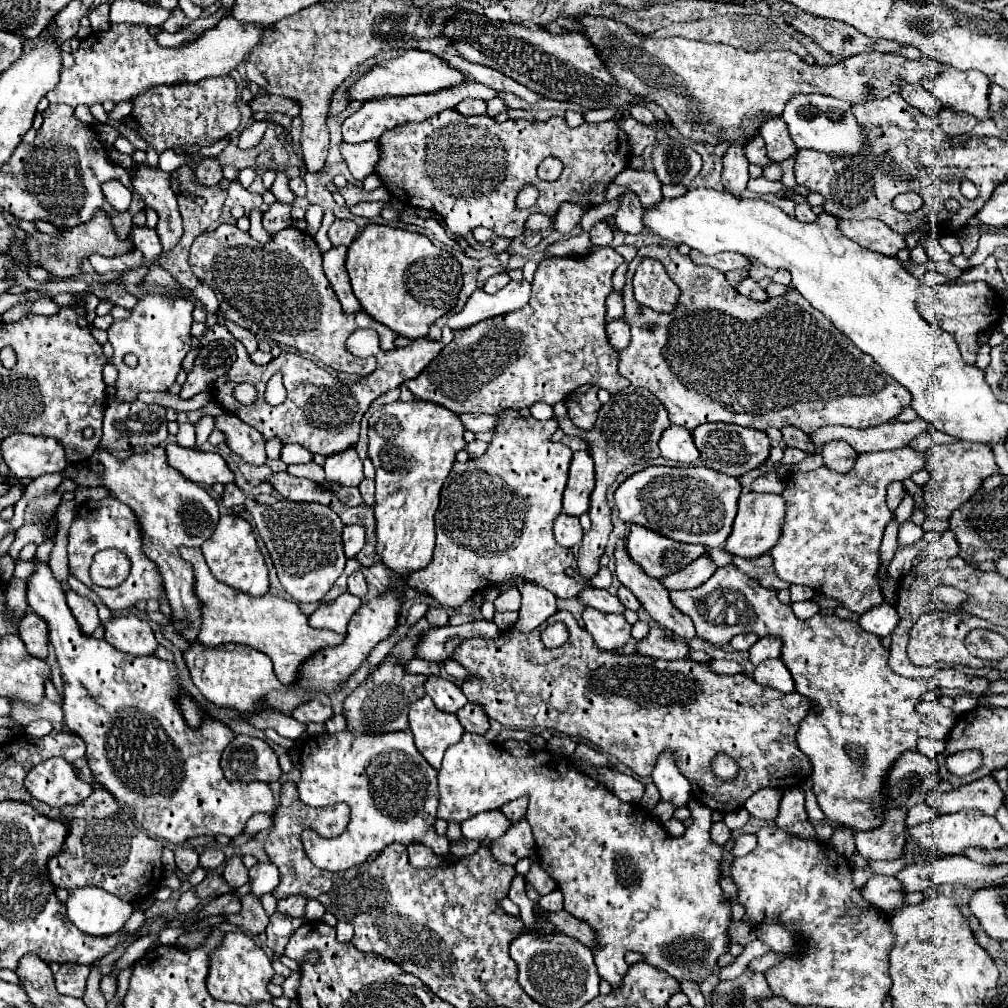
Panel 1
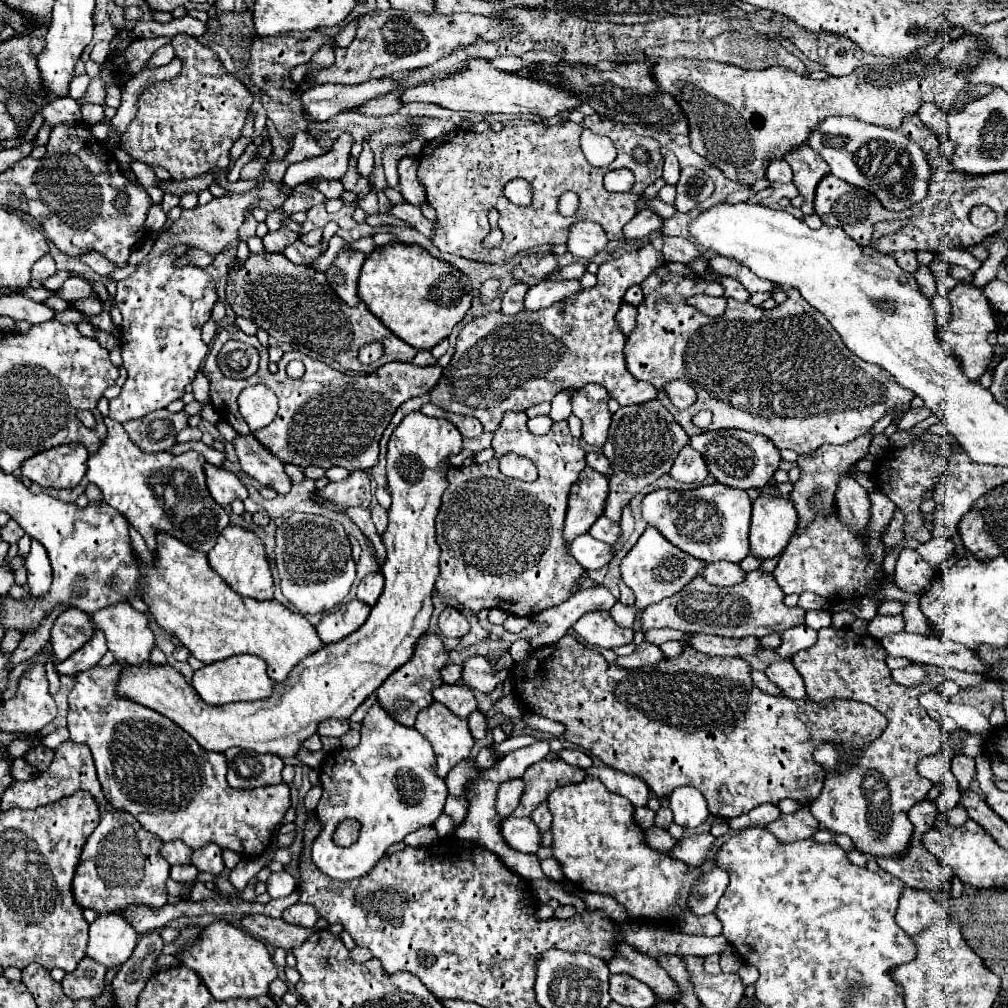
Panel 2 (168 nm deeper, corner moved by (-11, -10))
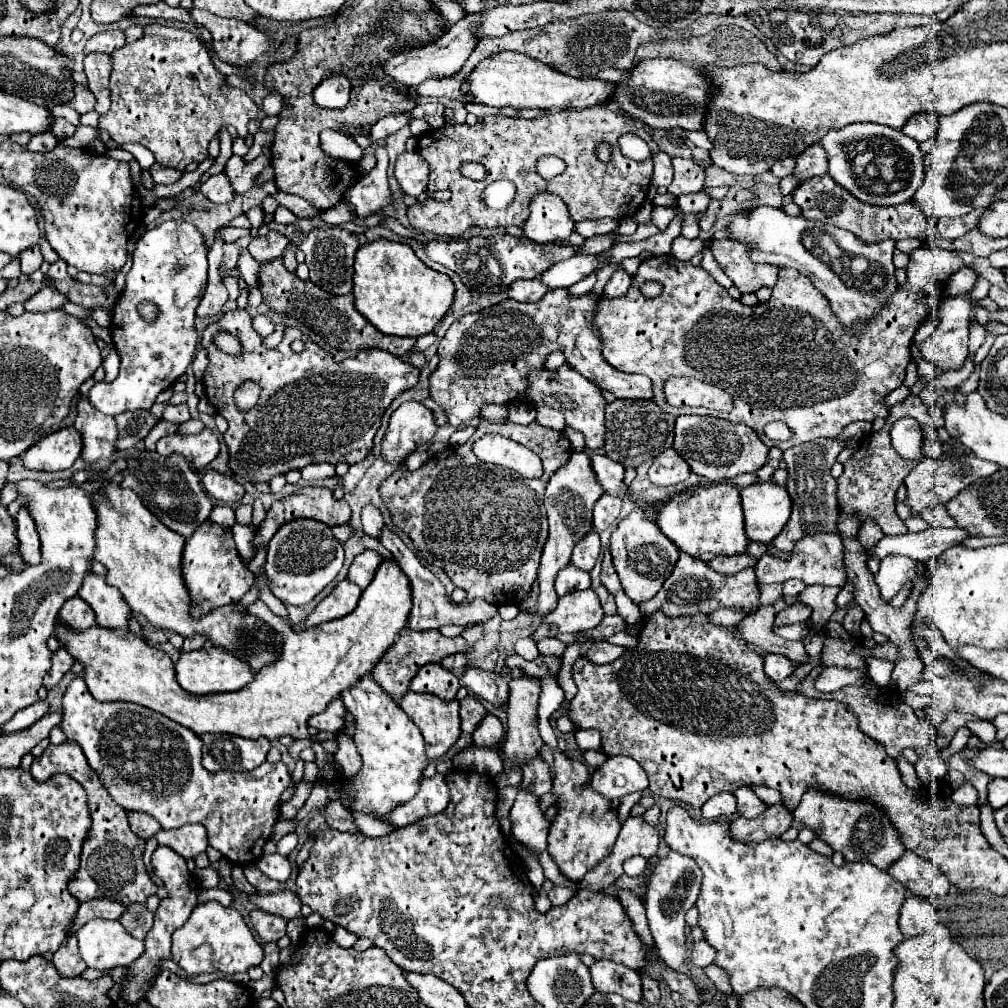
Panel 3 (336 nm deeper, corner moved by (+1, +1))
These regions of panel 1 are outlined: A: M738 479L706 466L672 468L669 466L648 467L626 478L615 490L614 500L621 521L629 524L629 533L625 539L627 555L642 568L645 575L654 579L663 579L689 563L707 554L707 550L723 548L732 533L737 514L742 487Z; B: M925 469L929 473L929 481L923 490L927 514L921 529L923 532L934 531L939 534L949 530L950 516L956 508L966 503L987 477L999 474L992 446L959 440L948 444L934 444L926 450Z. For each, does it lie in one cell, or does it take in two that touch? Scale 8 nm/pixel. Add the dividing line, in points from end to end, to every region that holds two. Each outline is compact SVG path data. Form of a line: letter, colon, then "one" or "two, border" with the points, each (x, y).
A: two, border (630, 525), (632, 523), (641, 524), (674, 540), (703, 545), (707, 549)
B: one

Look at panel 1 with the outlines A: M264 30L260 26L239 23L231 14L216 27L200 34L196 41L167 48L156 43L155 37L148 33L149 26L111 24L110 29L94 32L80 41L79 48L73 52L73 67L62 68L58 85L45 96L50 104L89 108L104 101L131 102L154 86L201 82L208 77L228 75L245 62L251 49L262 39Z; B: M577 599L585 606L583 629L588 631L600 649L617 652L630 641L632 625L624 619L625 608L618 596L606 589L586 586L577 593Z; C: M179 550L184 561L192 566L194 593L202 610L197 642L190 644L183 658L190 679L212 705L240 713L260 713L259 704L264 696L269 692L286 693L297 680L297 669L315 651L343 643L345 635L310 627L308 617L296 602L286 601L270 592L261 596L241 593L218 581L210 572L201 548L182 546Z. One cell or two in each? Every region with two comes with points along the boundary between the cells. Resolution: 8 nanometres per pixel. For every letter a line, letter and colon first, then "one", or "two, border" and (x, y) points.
A: one
B: two, border (585, 606), (604, 611), (622, 614)
C: two, border (197, 642), (210, 647), (235, 642), (256, 648), (269, 658), (275, 676), (286, 689)

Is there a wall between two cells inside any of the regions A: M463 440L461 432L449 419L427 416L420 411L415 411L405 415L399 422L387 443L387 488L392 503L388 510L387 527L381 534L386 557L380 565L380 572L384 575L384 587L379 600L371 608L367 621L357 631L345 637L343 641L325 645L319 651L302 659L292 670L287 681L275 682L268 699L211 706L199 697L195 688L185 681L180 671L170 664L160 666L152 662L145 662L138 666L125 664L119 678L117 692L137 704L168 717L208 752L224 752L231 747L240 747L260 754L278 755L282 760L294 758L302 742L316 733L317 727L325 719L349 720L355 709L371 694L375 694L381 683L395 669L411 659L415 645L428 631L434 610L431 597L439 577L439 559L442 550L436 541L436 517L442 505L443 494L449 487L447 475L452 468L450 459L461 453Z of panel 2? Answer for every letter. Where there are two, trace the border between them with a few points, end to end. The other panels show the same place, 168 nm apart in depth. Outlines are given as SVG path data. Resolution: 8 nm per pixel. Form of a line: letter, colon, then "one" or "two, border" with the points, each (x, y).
A: one

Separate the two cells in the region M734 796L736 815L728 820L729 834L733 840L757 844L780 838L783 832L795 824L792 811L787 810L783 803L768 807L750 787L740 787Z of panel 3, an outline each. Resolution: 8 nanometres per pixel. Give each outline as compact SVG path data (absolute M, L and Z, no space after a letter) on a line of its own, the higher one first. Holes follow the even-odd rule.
M740 787L734 792L734 796L736 798L736 815L738 816L744 816L749 819L757 818L768 808L750 787Z
M783 803L772 804L757 818L735 815L728 823L729 834L733 840L754 844L780 838L783 832L795 824L792 811L787 810Z

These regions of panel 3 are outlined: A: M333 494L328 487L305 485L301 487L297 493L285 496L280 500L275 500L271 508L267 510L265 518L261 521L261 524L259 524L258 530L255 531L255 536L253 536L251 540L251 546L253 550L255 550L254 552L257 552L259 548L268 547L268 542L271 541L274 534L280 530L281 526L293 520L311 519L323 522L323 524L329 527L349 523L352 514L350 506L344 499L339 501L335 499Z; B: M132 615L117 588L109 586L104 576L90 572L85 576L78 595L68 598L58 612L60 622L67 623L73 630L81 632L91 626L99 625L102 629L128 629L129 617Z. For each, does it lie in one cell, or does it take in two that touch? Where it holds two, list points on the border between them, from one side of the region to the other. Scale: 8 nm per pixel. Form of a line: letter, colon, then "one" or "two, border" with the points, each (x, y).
A: one
B: two, border (77, 595), (93, 611), (96, 624)

